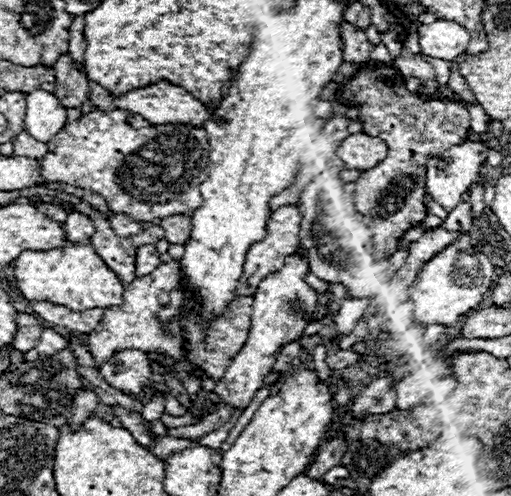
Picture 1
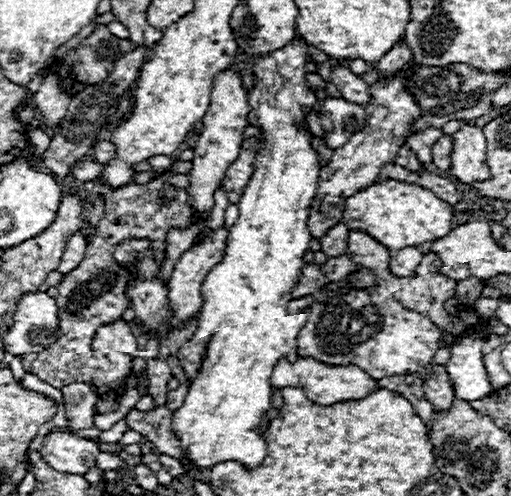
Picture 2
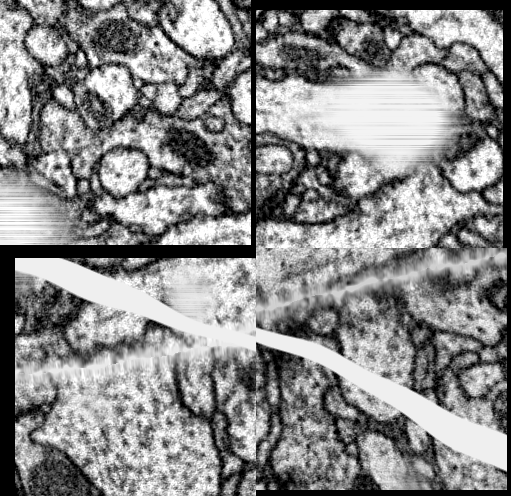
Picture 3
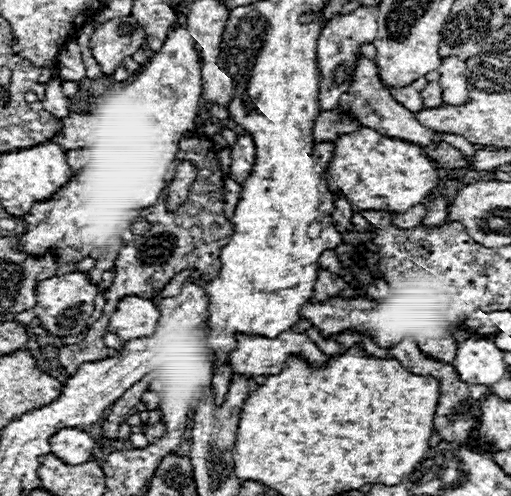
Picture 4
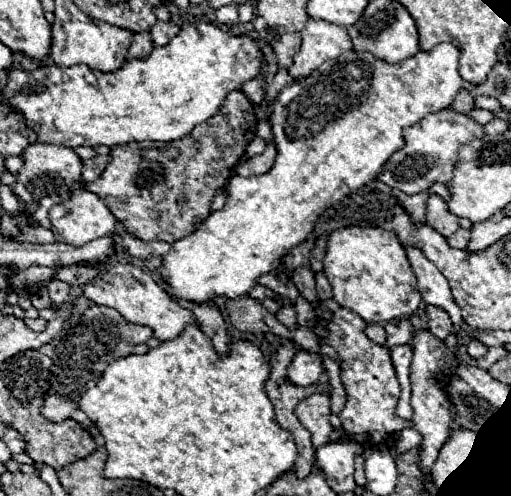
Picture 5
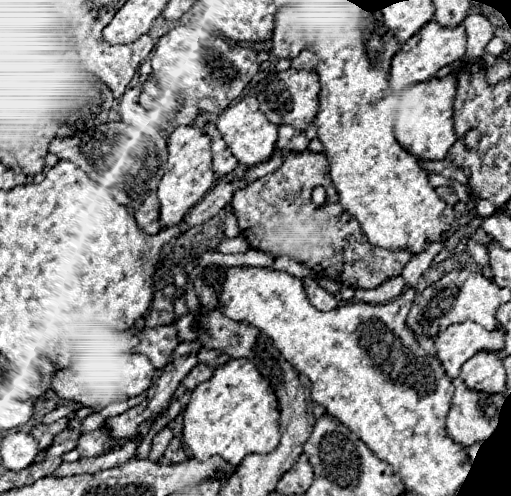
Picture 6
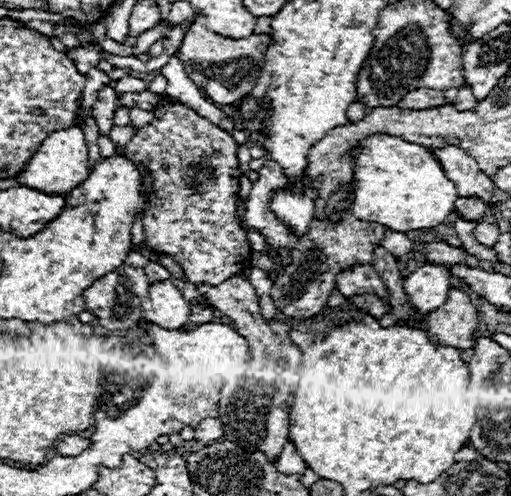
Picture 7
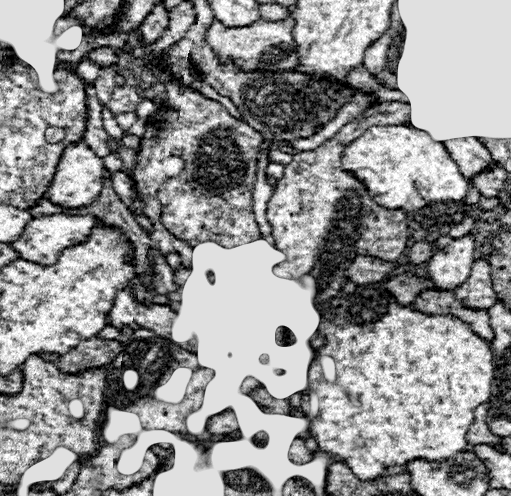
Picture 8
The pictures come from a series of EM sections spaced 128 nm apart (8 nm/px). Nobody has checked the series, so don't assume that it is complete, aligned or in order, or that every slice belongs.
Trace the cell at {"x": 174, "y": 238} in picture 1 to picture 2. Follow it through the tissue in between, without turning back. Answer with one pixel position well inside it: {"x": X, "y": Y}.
{"x": 312, "y": 279}

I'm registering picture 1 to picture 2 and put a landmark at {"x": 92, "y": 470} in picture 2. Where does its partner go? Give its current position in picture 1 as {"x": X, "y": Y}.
{"x": 413, "y": 27}

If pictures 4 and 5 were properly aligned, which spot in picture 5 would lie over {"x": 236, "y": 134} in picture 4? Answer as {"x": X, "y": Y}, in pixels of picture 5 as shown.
{"x": 272, "y": 137}

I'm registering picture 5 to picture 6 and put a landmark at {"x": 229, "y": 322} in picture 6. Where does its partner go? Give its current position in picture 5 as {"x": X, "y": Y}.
{"x": 278, "y": 256}

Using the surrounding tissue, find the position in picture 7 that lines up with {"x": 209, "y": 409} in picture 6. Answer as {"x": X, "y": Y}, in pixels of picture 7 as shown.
{"x": 416, "y": 214}

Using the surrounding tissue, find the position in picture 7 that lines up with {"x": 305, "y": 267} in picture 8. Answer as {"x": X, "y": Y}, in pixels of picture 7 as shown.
{"x": 285, "y": 272}

